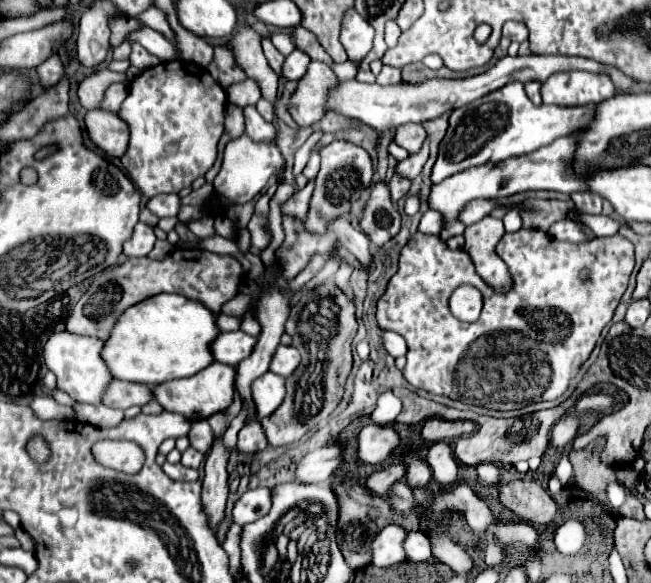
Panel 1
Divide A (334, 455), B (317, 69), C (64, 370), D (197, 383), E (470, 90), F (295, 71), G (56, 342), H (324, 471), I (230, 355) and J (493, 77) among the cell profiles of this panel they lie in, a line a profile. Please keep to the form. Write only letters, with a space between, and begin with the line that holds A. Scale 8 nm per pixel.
A H
B
C G
D
E J
F
I

